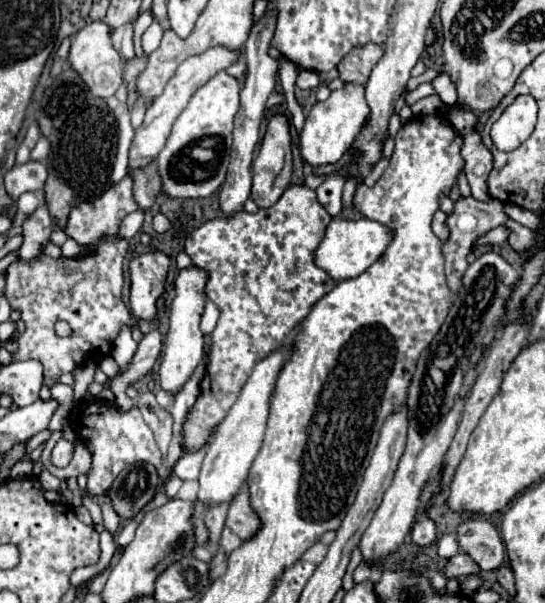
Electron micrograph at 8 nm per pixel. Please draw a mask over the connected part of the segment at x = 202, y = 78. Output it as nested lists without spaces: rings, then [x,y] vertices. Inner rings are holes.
[[[210,47],[208,51],[200,53],[200,55],[192,55],[188,57],[186,61],[180,63],[180,67],[176,69],[174,77],[168,81],[166,89],[162,91],[162,95],[158,95],[152,105],[148,107],[146,111],[146,117],[144,117],[144,123],[136,129],[136,135],[134,135],[134,141],[130,145],[130,167],[140,167],[140,165],[146,165],[148,161],[152,161],[162,149],[164,149],[164,143],[170,135],[170,129],[172,129],[172,123],[178,119],[178,115],[182,113],[182,109],[188,105],[190,97],[204,85],[208,83],[208,79],[212,79],[212,75],[216,75],[218,71],[224,71],[228,69],[232,63],[238,61],[238,57],[242,55],[240,49],[232,51],[228,47]]]

